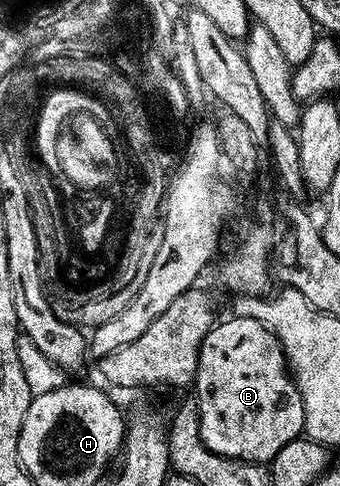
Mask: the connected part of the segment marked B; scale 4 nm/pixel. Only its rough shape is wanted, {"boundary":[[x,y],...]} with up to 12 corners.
{"boundary":[[258,321],[209,326],[194,394],[215,454],[271,464],[304,402]]}

